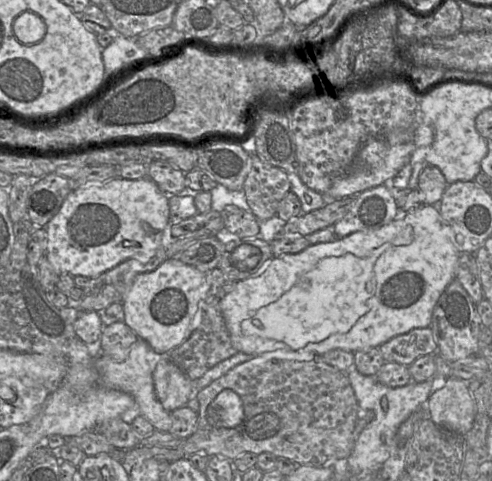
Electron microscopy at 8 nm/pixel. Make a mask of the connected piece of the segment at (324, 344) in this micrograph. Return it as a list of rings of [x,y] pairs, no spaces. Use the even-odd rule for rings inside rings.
[[[425,204],[407,212],[402,219],[394,218],[390,223],[377,230],[355,232],[343,238],[336,237],[331,242],[310,244],[296,254],[273,257],[259,274],[234,283],[219,304],[233,347],[237,352],[243,352],[253,357],[274,350],[297,351],[302,348],[303,351],[314,352],[317,356],[323,356],[334,349],[355,353],[380,347],[393,337],[405,334],[414,328],[429,327],[438,298],[448,284],[455,279],[456,264],[460,255],[454,243],[451,227],[440,215],[437,205]]]

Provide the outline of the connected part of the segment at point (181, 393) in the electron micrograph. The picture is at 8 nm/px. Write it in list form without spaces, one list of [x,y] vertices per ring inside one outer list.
[[[166,356],[154,368],[153,383],[159,402],[169,412],[187,405],[191,398],[192,380]]]

